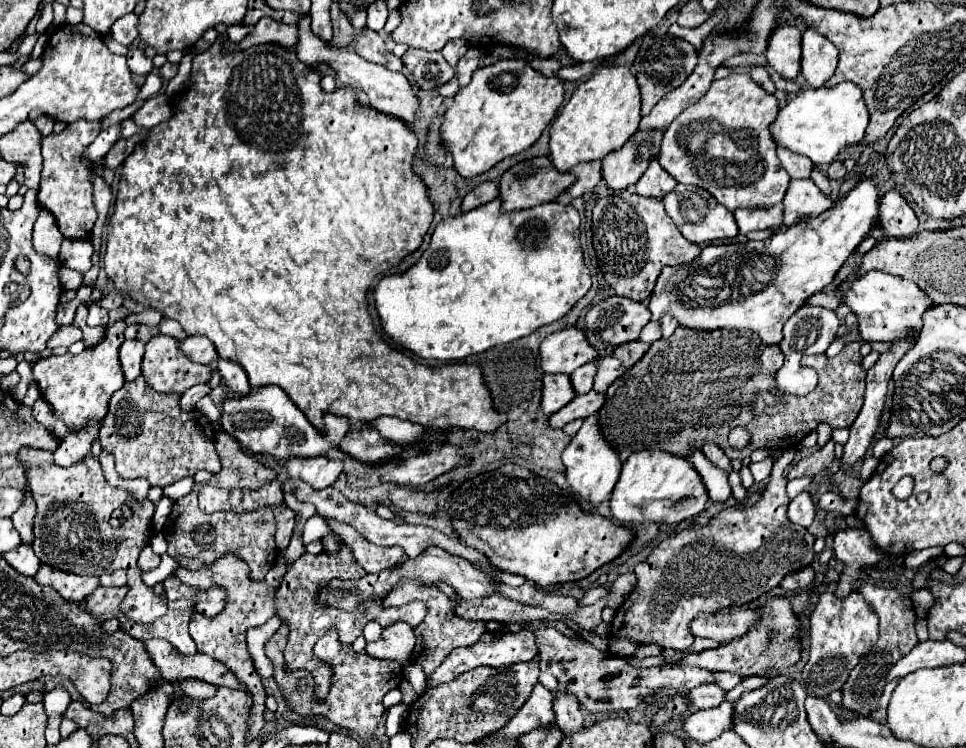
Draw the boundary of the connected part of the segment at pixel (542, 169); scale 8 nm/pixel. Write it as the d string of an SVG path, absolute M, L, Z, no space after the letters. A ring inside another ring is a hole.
M533 157L527 161L521 161L515 165L515 171L507 171L501 177L499 183L499 199L501 199L501 211L519 211L519 209L527 209L527 207L535 207L539 203L547 203L553 201L559 193L563 193L571 183L575 181L575 177L571 173L559 173L549 157ZM539 189L559 189L559 191L539 191Z

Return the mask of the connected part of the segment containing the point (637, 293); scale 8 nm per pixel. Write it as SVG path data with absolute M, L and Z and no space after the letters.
M619 191L601 199L593 207L593 247L599 267L607 283L619 297L645 301L665 265L681 265L693 261L701 247L687 241L671 217L665 213L663 201L639 197L631 191Z

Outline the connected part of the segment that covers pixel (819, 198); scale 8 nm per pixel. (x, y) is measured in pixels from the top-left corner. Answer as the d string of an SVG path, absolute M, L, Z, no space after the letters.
M791 179L783 197L783 225L793 227L801 219L821 215L831 207L831 197L825 197L811 179Z

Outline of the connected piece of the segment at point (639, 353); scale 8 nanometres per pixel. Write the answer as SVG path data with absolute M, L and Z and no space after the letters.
M629 341L627 345L615 347L615 349L613 349L613 357L619 359L625 367L631 367L631 365L635 365L635 363L643 357L643 353L645 353L647 349L649 349L647 343L641 343L641 341Z

